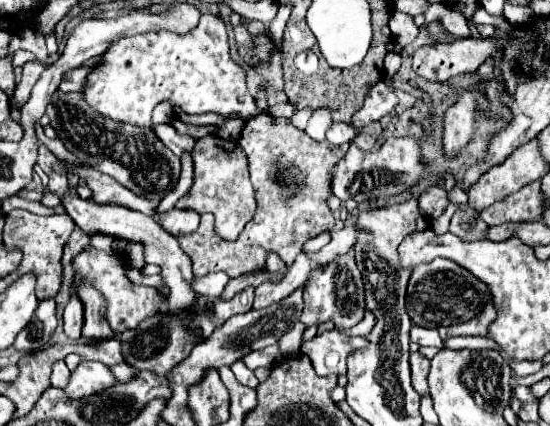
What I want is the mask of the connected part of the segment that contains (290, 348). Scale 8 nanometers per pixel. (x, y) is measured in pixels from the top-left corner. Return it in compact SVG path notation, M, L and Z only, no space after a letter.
M297 321L293 326L293 329L282 335L282 337L277 342L277 345L283 355L299 352L302 334L305 329L306 326L302 322Z

